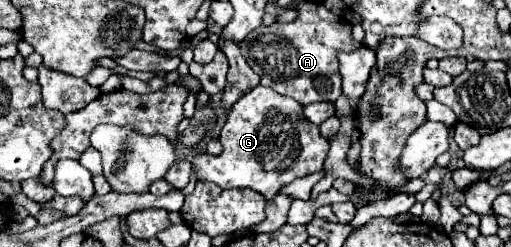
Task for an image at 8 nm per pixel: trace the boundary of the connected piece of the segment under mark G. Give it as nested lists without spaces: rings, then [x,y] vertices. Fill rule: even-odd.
[[[258,85],[256,89],[252,89],[244,97],[240,97],[240,101],[236,101],[236,105],[232,107],[232,115],[228,115],[228,121],[220,133],[220,143],[222,143],[224,151],[220,155],[210,155],[210,153],[194,155],[192,169],[194,169],[196,177],[200,181],[212,181],[222,189],[248,187],[248,189],[262,193],[266,199],[270,199],[272,195],[278,193],[280,187],[292,183],[294,179],[304,177],[304,175],[314,173],[314,171],[320,171],[328,151],[314,151],[314,125],[302,115],[302,111],[284,113],[284,105],[300,105],[300,103],[294,101],[292,97],[284,97],[284,95],[276,93],[274,89],[268,89],[262,85]],[[284,119],[294,119],[292,123],[296,123],[296,125],[292,125],[294,137],[292,137],[290,147],[286,147],[286,141],[284,141]]]

